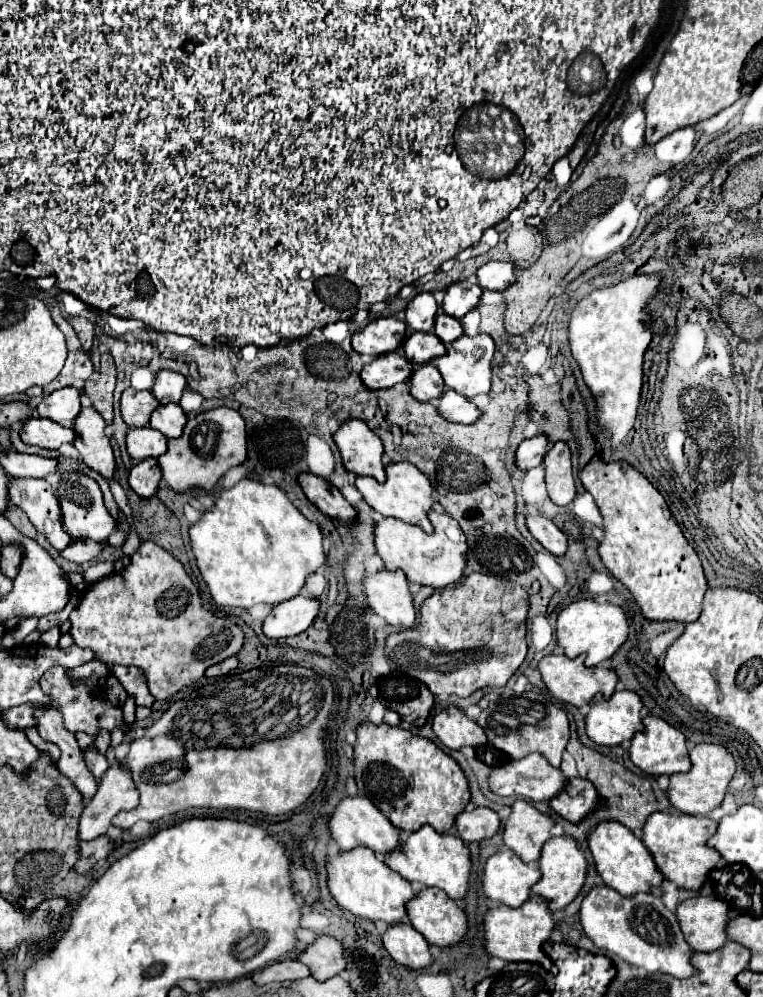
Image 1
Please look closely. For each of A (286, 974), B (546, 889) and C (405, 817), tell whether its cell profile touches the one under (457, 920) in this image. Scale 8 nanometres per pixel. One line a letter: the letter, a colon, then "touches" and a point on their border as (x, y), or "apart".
A: apart
B: apart
C: apart

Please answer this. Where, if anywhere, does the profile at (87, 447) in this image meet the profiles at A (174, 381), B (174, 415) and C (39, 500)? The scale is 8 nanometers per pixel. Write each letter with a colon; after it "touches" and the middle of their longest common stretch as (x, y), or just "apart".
A: apart
B: apart
C: apart

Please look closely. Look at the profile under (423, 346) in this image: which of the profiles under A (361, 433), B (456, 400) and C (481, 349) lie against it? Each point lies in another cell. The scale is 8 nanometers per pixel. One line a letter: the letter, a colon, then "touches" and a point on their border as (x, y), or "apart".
A: apart
B: apart
C: touches (439, 356)

